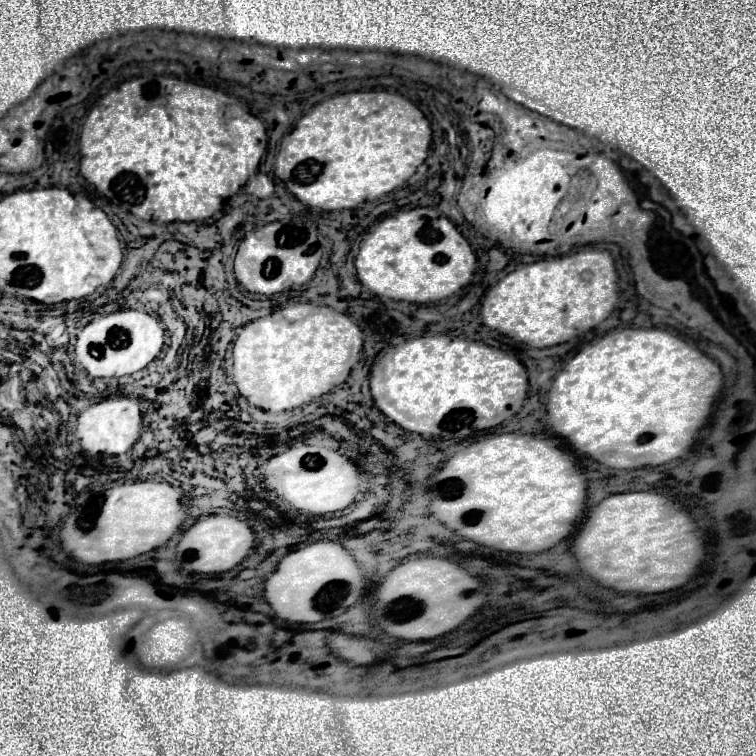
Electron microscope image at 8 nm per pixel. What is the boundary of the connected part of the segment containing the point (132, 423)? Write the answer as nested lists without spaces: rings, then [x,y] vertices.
[[[113,396],[97,404],[91,404],[85,412],[79,414],[75,428],[75,436],[87,454],[109,454],[109,456],[123,454],[139,440],[139,434],[141,434],[141,410],[139,398],[133,396]]]

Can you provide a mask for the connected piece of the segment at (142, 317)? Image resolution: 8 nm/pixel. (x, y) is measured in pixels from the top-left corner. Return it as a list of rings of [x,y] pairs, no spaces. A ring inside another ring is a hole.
[[[119,310],[91,320],[75,342],[75,356],[95,378],[119,378],[143,370],[163,346],[163,328],[159,320],[147,312]]]

